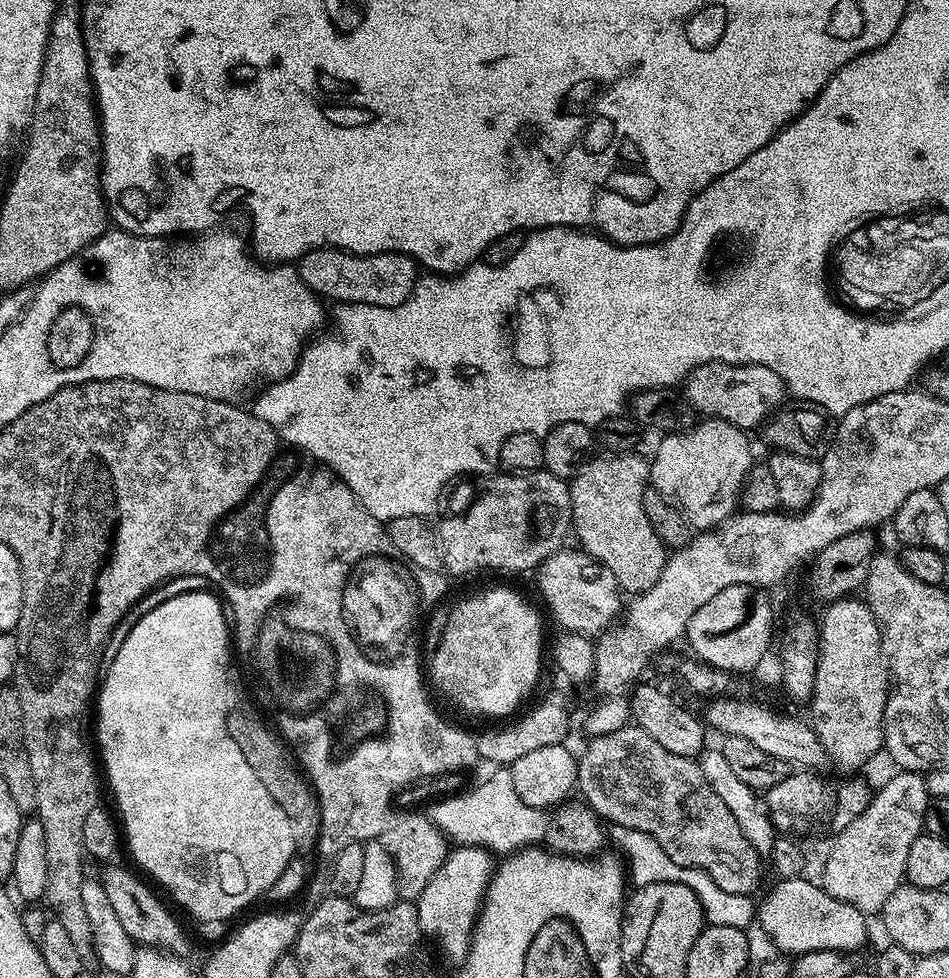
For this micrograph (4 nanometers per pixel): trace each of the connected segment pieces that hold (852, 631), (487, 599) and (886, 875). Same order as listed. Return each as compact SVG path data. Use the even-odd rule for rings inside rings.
M841 598L831 601L825 608L828 609L825 610L824 617L818 620L816 677L810 701L810 723L818 734L829 761L848 772L844 774L856 774L876 751L884 748L884 703L890 687L888 666L880 646L880 628L863 599Z
M490 588L464 599L449 614L428 674L464 711L506 716L530 694L540 676L542 626L537 612L514 590Z
M903 770L895 773L881 788L877 787L872 793L870 806L846 826L846 830L835 833L832 849L824 860L824 880L822 887L834 898L854 906L859 912L865 914L878 914L886 906L886 898L894 894L905 883L904 870L906 858L910 854L910 846L914 846L914 838L924 832L924 815L930 803L928 788L924 785L924 776L919 772L906 772Z

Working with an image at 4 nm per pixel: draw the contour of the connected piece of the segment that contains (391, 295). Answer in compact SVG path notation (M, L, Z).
M315 248L300 257L295 270L308 289L325 301L332 300L336 304L373 304L393 308L406 302L418 283L416 261L400 252L356 256L341 248Z

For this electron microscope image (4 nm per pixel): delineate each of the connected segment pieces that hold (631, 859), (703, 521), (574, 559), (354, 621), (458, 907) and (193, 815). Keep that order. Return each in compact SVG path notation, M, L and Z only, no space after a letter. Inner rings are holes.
M613 827L610 832L610 840L617 844L619 855L626 861L626 872L631 883L636 888L645 888L651 884L674 883L688 886L698 898L698 902L704 911L704 919L708 924L718 926L734 926L745 930L753 927L758 916L758 908L751 895L730 894L715 884L714 880L707 876L701 868L683 868L669 862L662 862L662 853L658 842L646 833L638 830Z
M711 418L701 419L699 422L692 425L691 428L685 430L685 432L674 432L663 437L664 440L656 448L656 457L651 457L650 460L650 484L651 487L658 489L663 496L671 503L675 504L679 508L682 515L688 519L688 523L692 525L696 530L711 530L713 528L719 528L725 520L732 519L734 513L737 511L740 502L740 491L744 489L744 480L748 476L748 472L752 469L754 463L754 457L752 457L752 444L748 441L749 433L745 429L734 426L730 422L725 420L714 420Z
M565 547L546 558L539 566L540 592L544 595L553 618L561 624L559 627L563 631L596 638L607 633L621 615L622 589L614 574L606 570L606 566L602 566L593 556L587 556L583 550L573 548ZM612 619L614 619L613 624Z
M365 556L352 568L344 584L344 621L363 654L373 661L388 662L407 649L421 602L415 575L403 561Z
M456 846L449 851L441 868L429 885L414 903L418 910L418 922L425 937L432 940L444 951L448 960L463 961L472 944L472 930L476 927L476 918L480 915L480 905L488 893L488 884L494 871L493 853L486 848L465 848Z
M211 591L190 592L184 593L181 596L170 598L168 602L163 602L156 609L146 614L140 621L138 621L130 630L126 642L123 642L122 648L118 651L117 658L110 667L103 673L102 683L98 688L98 708L100 704L100 717L96 720L96 736L100 739L100 748L98 744L98 756L102 761L102 768L108 771L108 780L106 776L106 784L112 787L112 792L116 795L116 804L120 807L119 819L122 821L122 832L126 837L126 848L132 851L132 856L189 912L190 915L196 916L197 921L206 919L220 919L225 922L231 921L230 918L235 912L243 910L247 904L252 904L256 899L263 897L266 892L270 890L274 882L278 880L278 876L282 874L286 866L292 861L292 832L288 832L288 820L284 820L284 815L279 812L275 806L272 805L272 800L268 800L268 792L264 792L264 788L260 788L260 783L256 781L256 776L252 776L252 768L248 768L248 764L244 764L244 756L240 756L240 752L236 752L236 744L232 744L232 740L228 740L228 732L224 732L224 650L222 646L226 643L226 636L224 636L224 622L226 626L226 612L225 609L216 602L215 598L211 596Z

